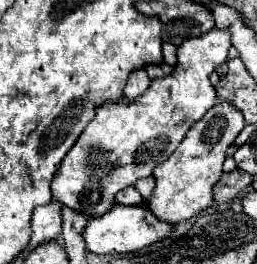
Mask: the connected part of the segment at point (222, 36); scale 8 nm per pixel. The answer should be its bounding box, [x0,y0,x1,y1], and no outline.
[51,29,231,219]

